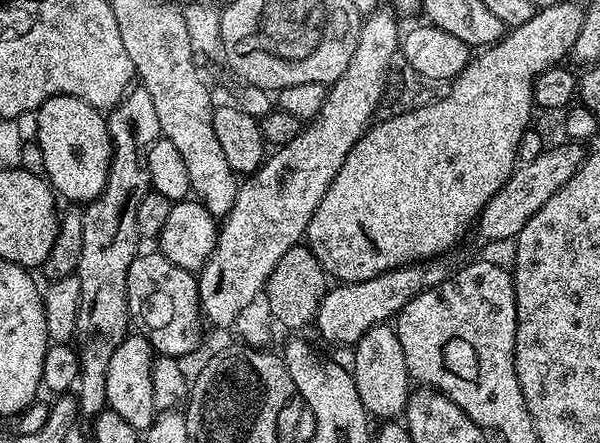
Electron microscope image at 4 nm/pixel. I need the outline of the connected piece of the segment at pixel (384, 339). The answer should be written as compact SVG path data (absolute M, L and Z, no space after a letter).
M389 322L377 323L353 344L353 349L354 384L367 416L374 418L375 415L378 421L390 421L401 416L406 410L406 400L410 398L412 380L404 361L404 349L400 349L397 330Z

